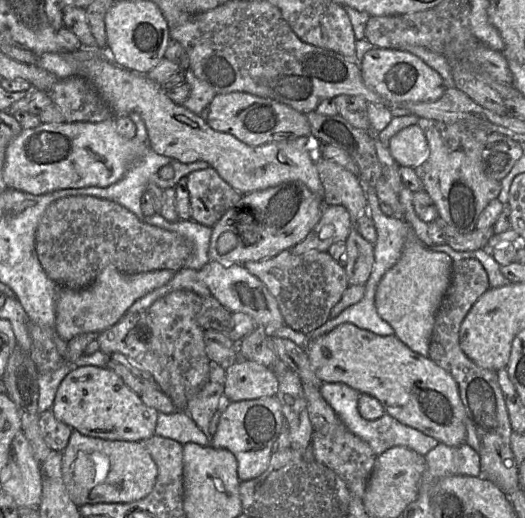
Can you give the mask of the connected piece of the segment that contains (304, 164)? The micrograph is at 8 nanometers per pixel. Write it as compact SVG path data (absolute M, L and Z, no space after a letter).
M101 57L82 61L77 67L77 76L85 78L96 89L114 118L129 116L132 112L139 114L146 125L148 144L156 153L181 163L207 162L242 195L285 182L299 181L324 200L324 189L315 164L316 156L314 151L306 148L307 137L259 146L247 145L231 134L213 130L199 115L174 103L161 85L147 74L119 67Z

